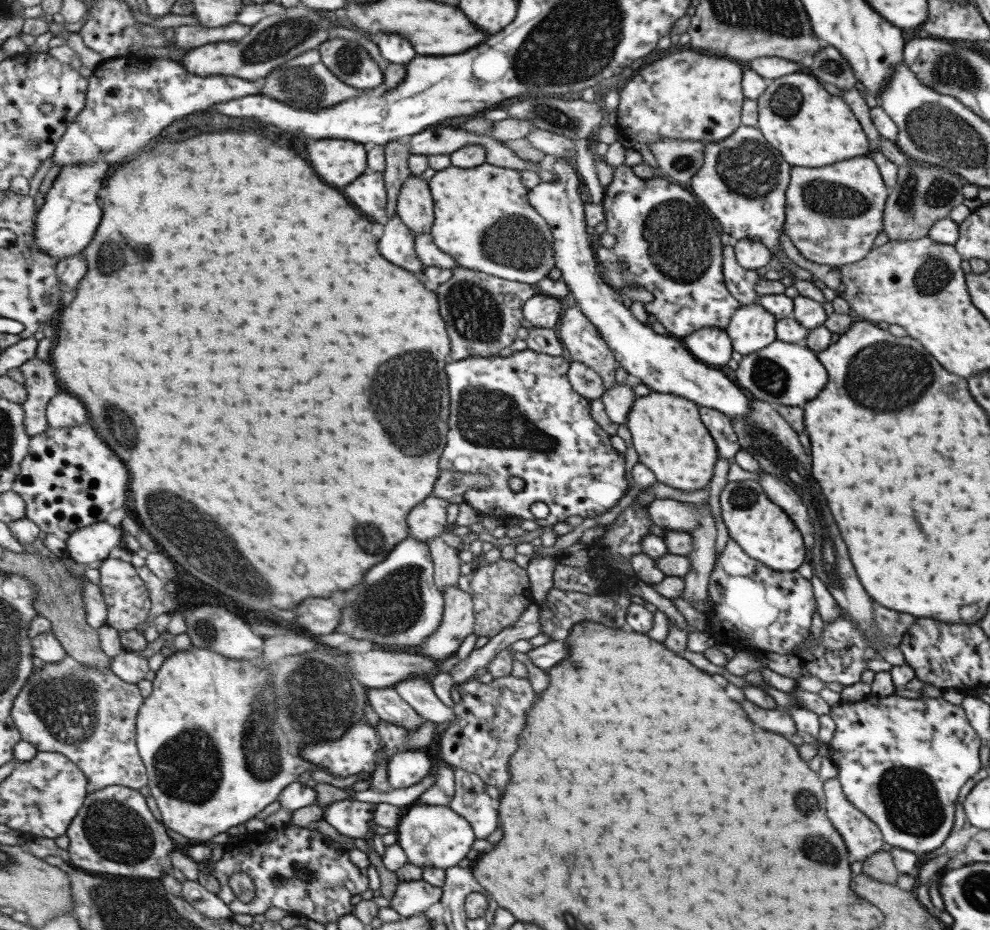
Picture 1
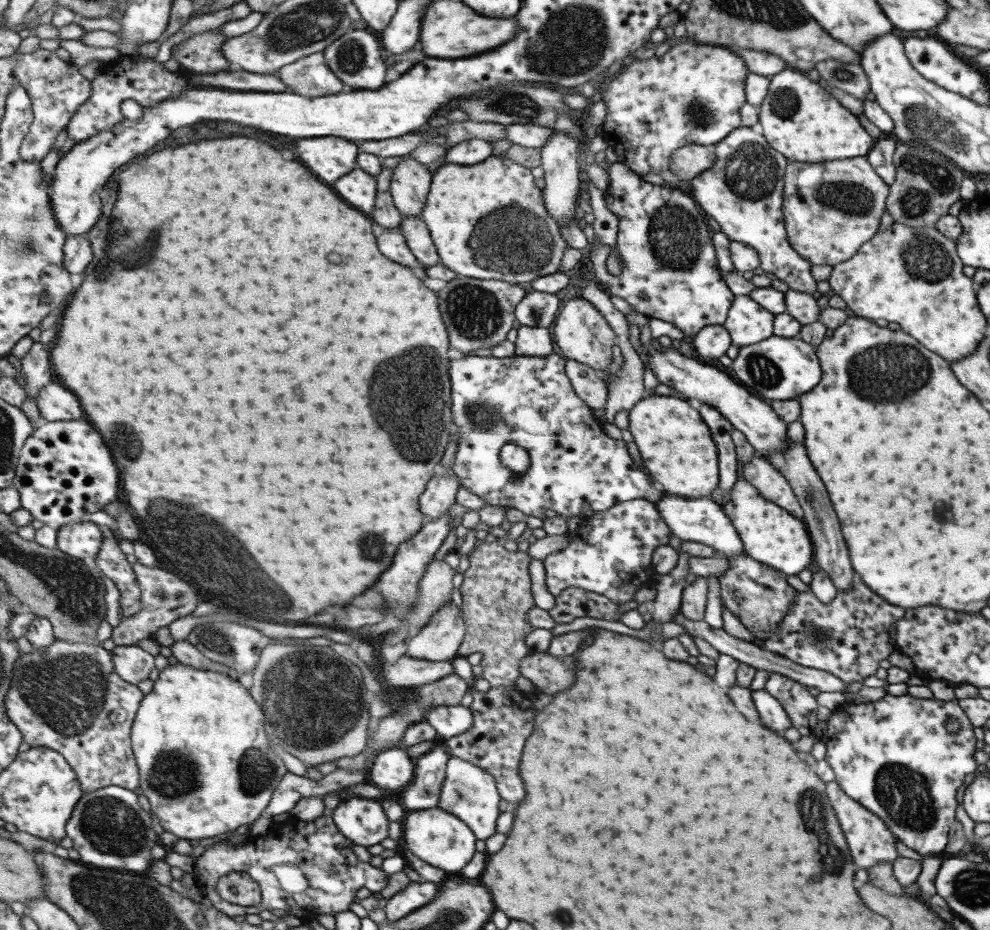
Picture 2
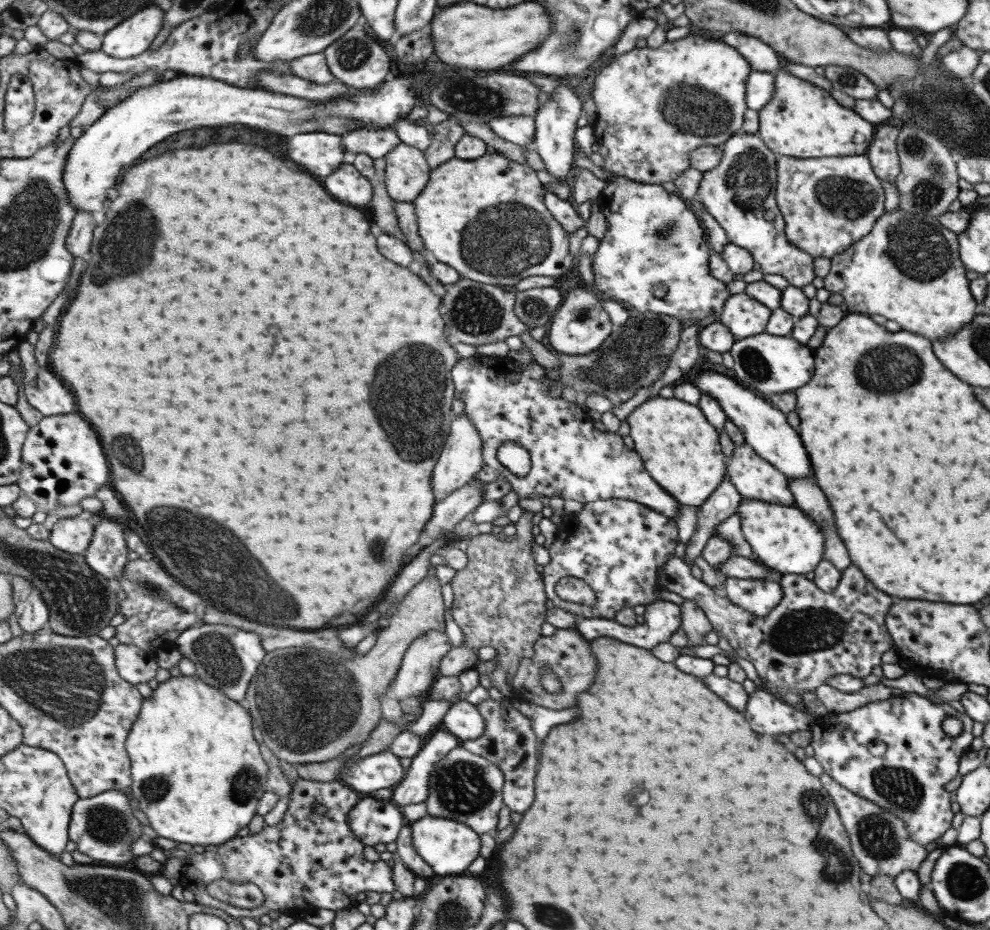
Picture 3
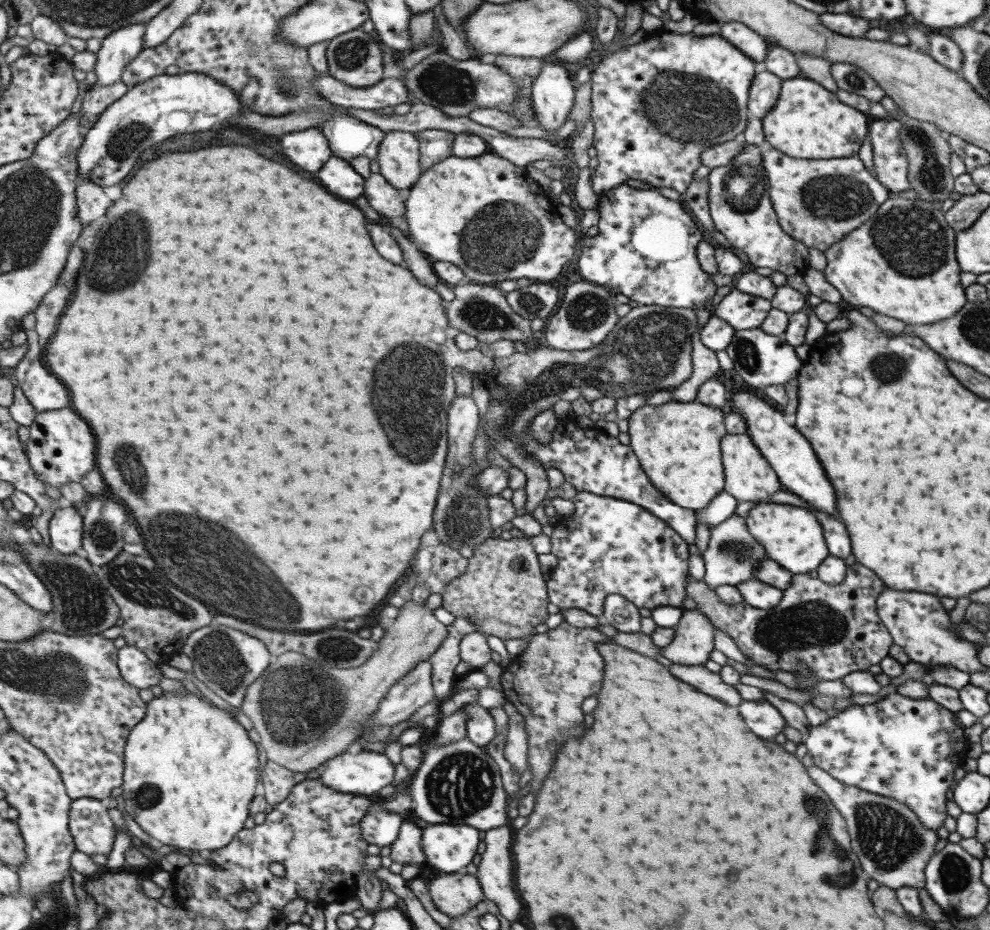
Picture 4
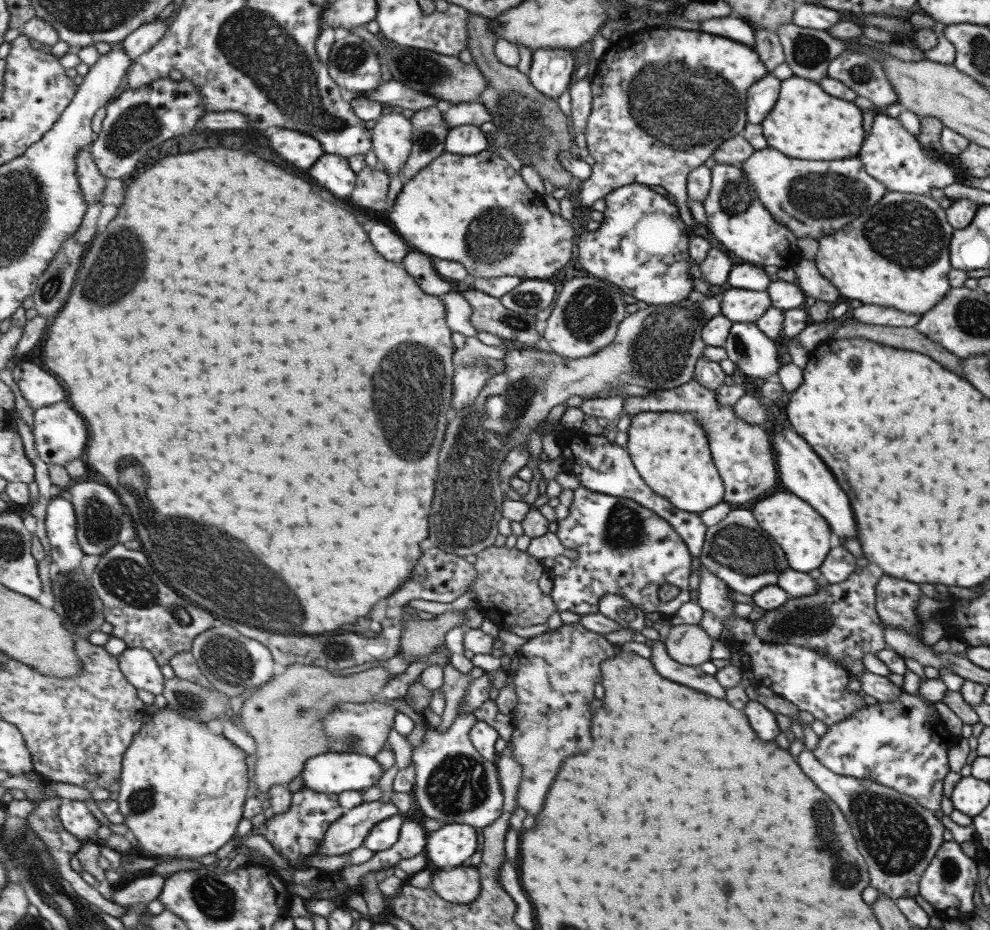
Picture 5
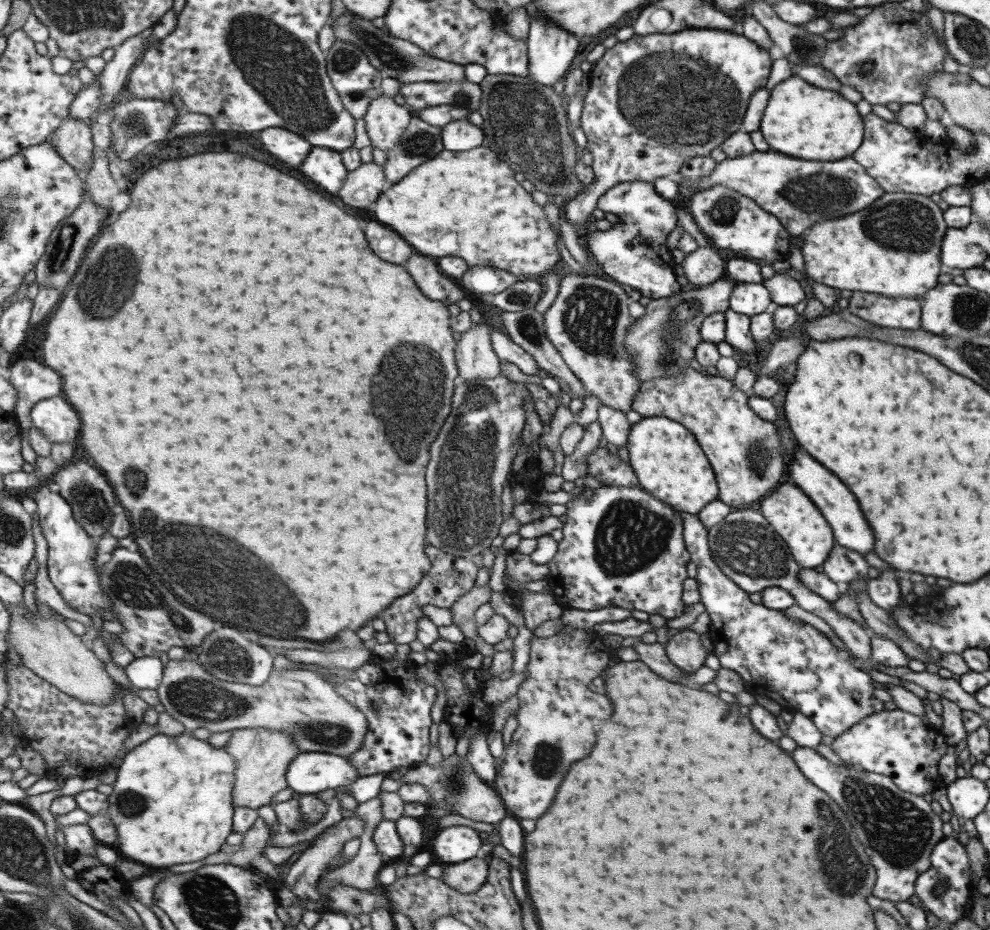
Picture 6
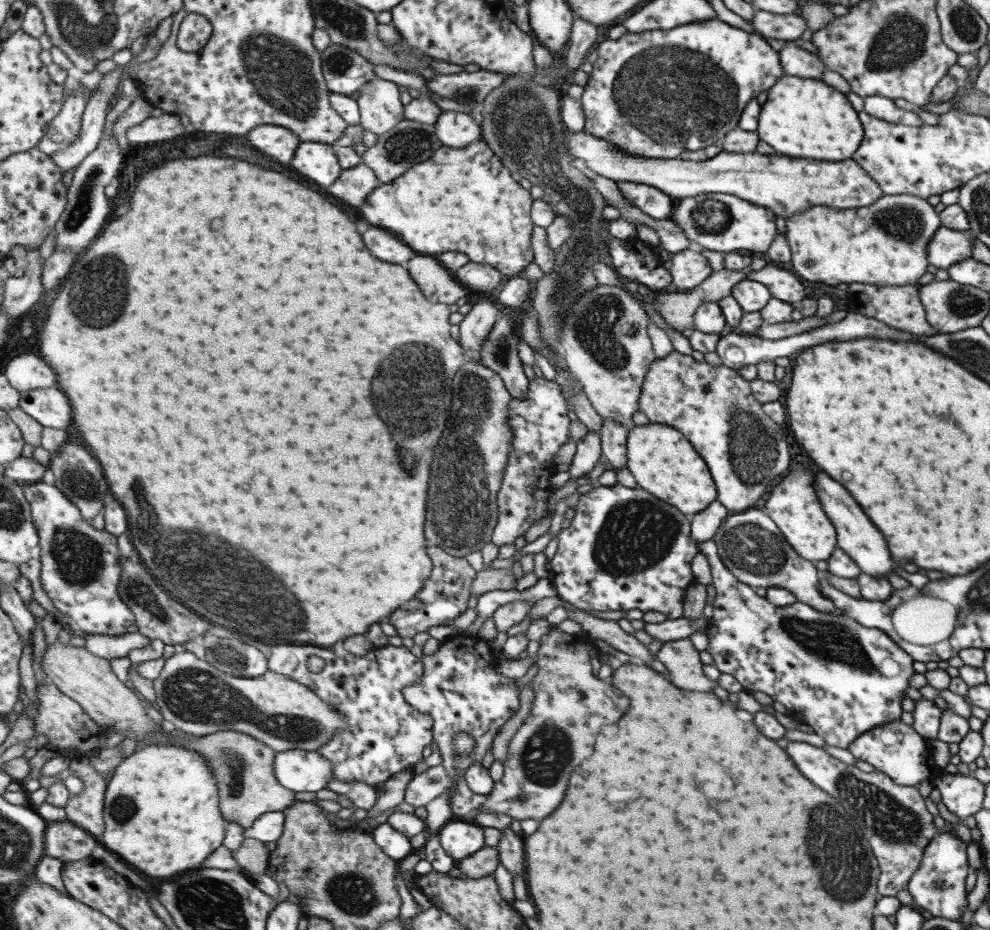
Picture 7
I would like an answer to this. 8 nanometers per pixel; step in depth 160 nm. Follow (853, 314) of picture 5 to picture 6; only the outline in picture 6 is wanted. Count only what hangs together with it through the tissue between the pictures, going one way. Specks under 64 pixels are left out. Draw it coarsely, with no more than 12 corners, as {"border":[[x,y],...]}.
{"border":[[851,291],[845,310],[876,326],[920,328],[921,298]]}

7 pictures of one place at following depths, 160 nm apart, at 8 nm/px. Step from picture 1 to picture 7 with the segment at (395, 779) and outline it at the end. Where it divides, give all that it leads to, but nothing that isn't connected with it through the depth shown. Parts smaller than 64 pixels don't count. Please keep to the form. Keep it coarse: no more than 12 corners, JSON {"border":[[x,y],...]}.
{"border":[[319,751],[278,752],[276,775],[293,792],[319,792],[334,764]]}

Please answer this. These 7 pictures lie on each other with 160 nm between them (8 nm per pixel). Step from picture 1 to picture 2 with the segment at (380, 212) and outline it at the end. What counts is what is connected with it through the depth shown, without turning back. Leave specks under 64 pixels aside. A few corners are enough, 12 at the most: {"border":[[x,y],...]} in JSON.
{"border":[[358,166],[335,188],[355,208],[378,207],[375,175]]}

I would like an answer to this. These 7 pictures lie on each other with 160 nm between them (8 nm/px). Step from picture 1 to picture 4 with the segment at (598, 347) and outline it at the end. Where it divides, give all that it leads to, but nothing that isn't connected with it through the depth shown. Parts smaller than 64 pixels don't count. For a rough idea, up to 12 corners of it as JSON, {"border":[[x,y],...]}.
{"border":[[571,283],[545,320],[545,344],[586,351],[614,327],[615,292]]}

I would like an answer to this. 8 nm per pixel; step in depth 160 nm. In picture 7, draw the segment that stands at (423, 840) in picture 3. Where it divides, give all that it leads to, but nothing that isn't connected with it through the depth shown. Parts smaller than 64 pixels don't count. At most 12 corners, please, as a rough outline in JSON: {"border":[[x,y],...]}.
{"border":[[468,819],[439,832],[456,863],[485,847],[483,826]]}

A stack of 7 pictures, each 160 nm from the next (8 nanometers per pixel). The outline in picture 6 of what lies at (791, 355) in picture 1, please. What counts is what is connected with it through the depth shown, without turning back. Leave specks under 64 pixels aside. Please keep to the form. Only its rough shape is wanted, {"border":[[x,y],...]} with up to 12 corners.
{"border":[[723,312],[724,341],[738,354],[756,354],[749,316]]}

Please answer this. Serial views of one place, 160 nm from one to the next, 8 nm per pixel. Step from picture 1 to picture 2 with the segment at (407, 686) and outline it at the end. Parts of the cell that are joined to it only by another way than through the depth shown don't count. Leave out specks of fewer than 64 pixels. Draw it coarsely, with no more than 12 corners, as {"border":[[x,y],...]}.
{"border":[[432,706],[426,720],[445,739],[467,732],[470,707]]}

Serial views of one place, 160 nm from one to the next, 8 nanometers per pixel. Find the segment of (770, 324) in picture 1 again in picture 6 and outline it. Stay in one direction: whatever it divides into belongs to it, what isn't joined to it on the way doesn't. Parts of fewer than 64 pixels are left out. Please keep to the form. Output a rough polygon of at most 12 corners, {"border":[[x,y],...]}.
{"border":[[757,282],[734,284],[728,309],[753,316],[770,309],[767,289]]}

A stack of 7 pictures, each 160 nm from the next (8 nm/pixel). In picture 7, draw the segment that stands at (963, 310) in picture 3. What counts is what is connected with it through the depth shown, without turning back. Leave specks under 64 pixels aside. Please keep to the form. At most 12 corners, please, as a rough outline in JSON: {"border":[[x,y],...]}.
{"border":[[926,199],[784,219],[800,279],[915,284],[940,218]]}

